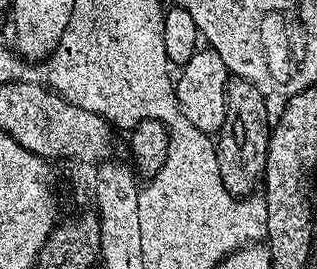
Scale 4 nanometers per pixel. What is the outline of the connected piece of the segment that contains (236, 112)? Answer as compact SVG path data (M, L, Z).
M239 78L229 79L224 89L226 122L220 128L218 139L215 141L216 157L226 190L234 197L243 198L253 195L261 187L264 179L270 135L269 101L264 93L259 92L250 82Z

